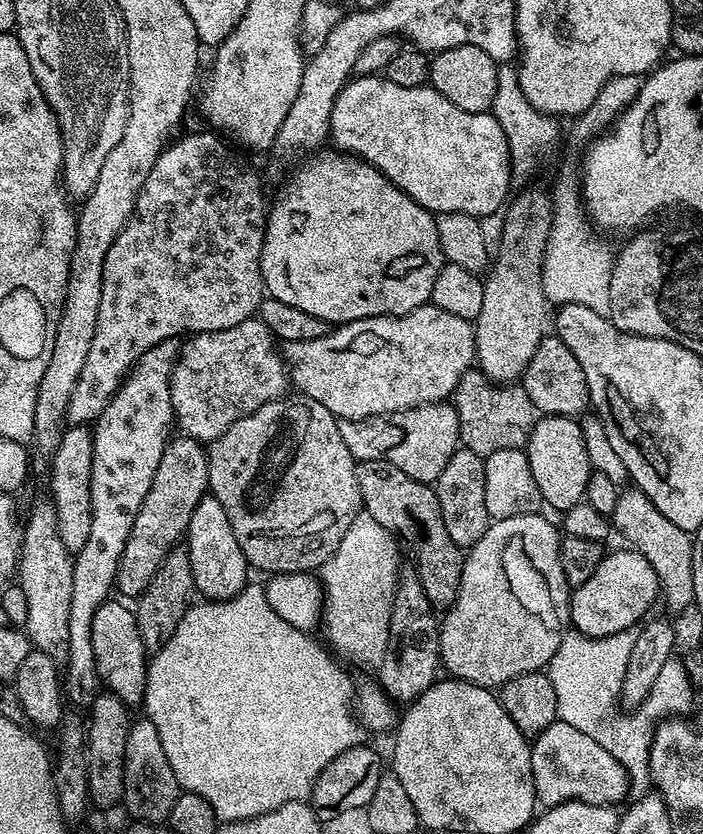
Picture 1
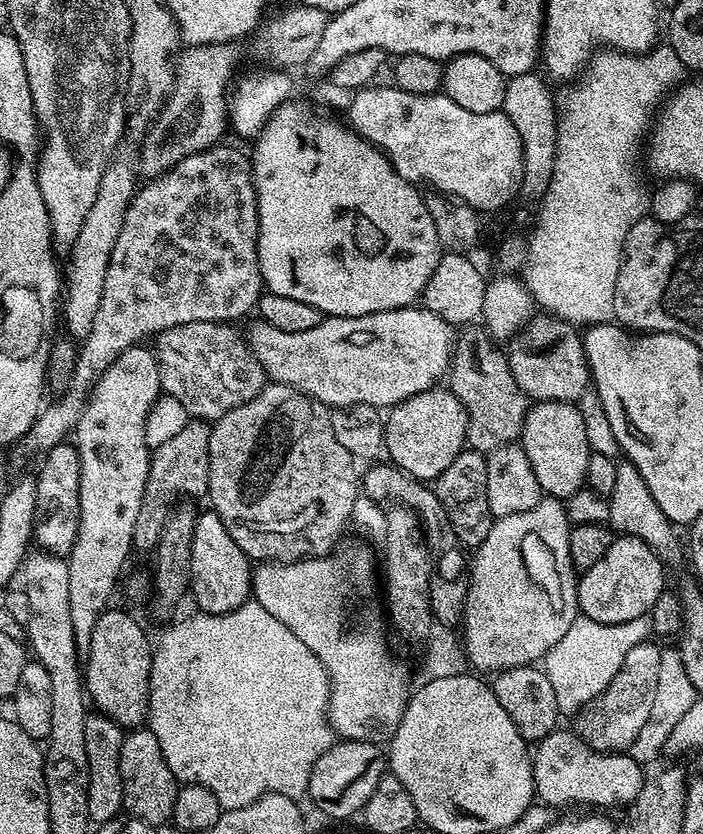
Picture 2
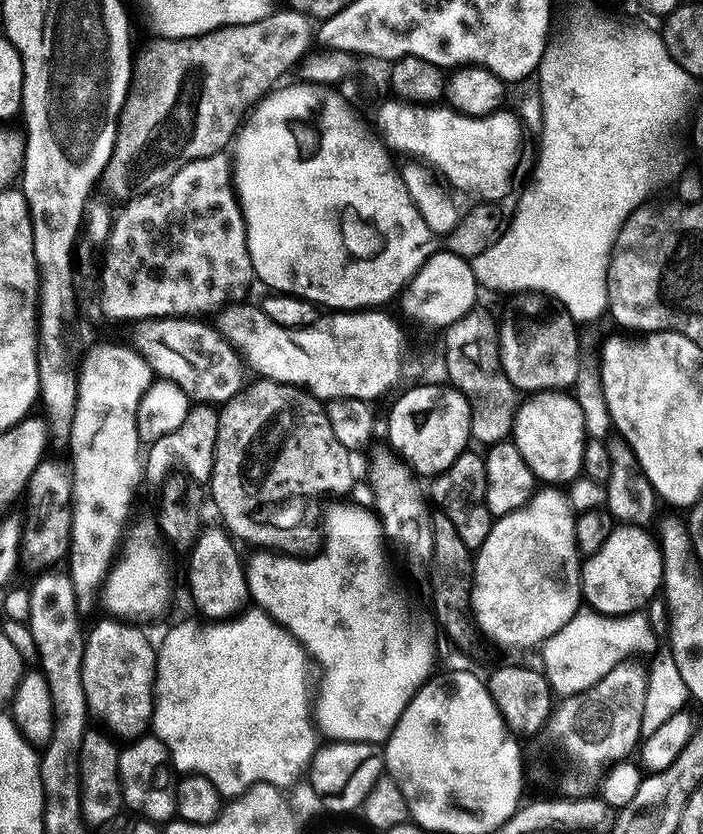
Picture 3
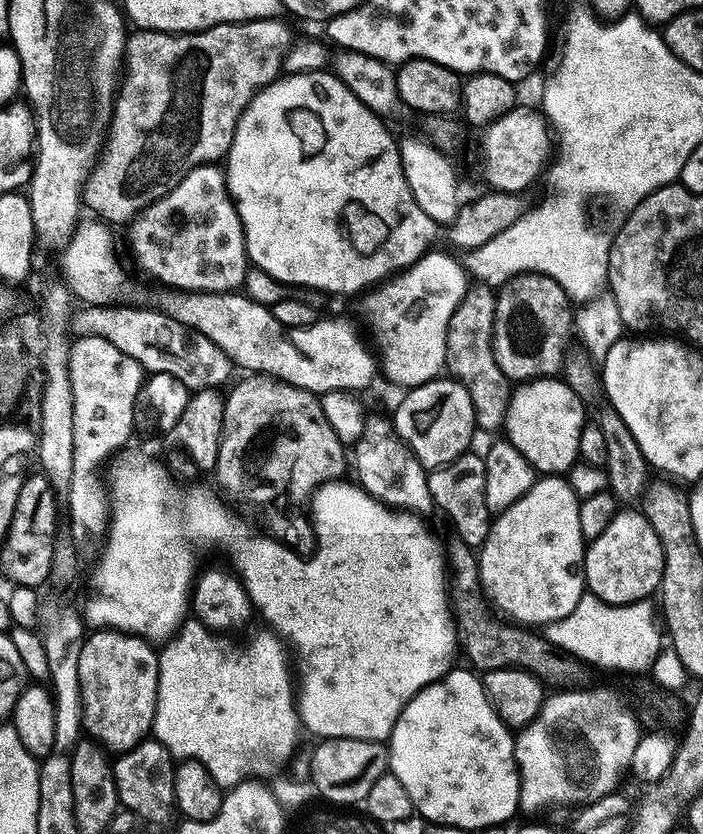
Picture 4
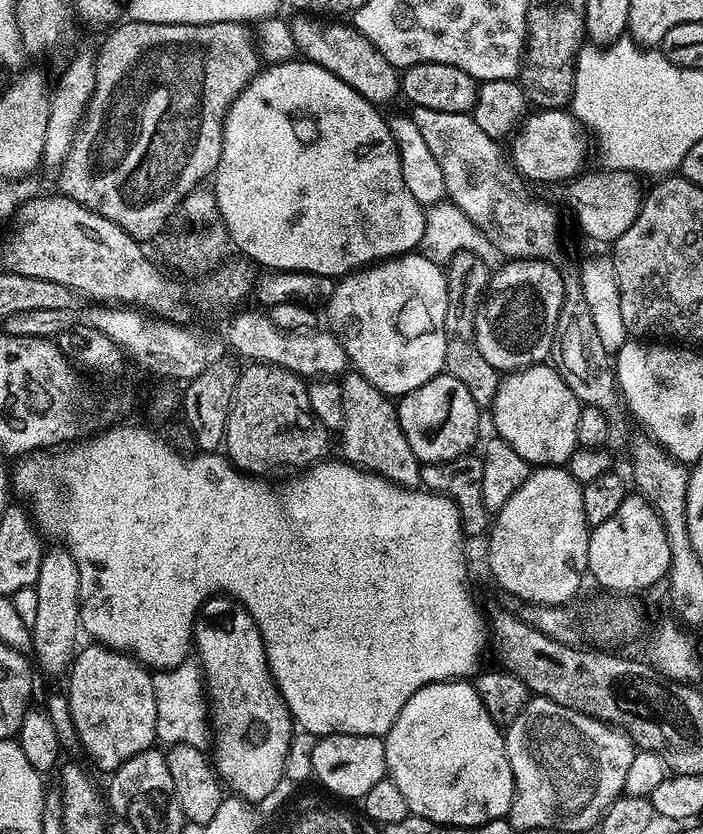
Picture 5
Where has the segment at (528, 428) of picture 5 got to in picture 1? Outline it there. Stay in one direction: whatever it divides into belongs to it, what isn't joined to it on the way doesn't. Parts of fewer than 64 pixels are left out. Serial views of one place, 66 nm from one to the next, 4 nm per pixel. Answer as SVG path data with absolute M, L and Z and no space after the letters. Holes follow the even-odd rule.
M541 415L530 434L526 451L534 482L538 482L538 490L549 509L557 508L557 513L563 514L584 500L584 491L594 469L587 456L579 419Z

